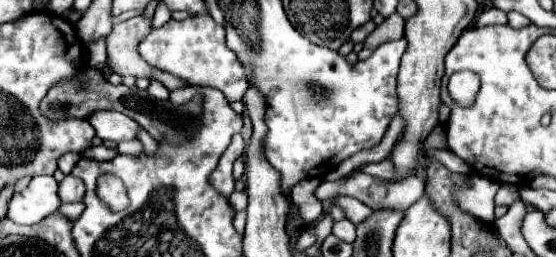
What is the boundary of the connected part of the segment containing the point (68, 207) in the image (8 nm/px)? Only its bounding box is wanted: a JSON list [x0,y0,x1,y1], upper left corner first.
[59,202,85,222]

